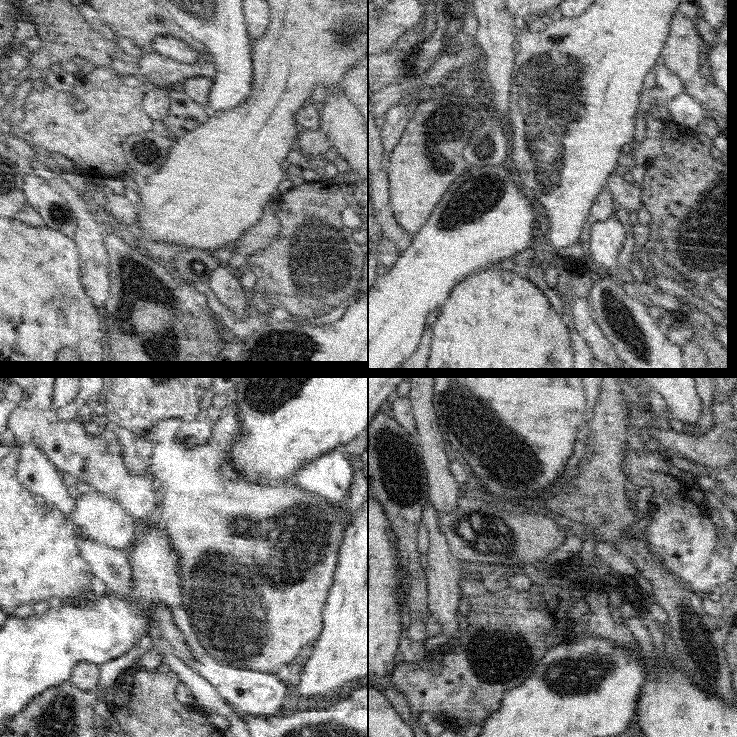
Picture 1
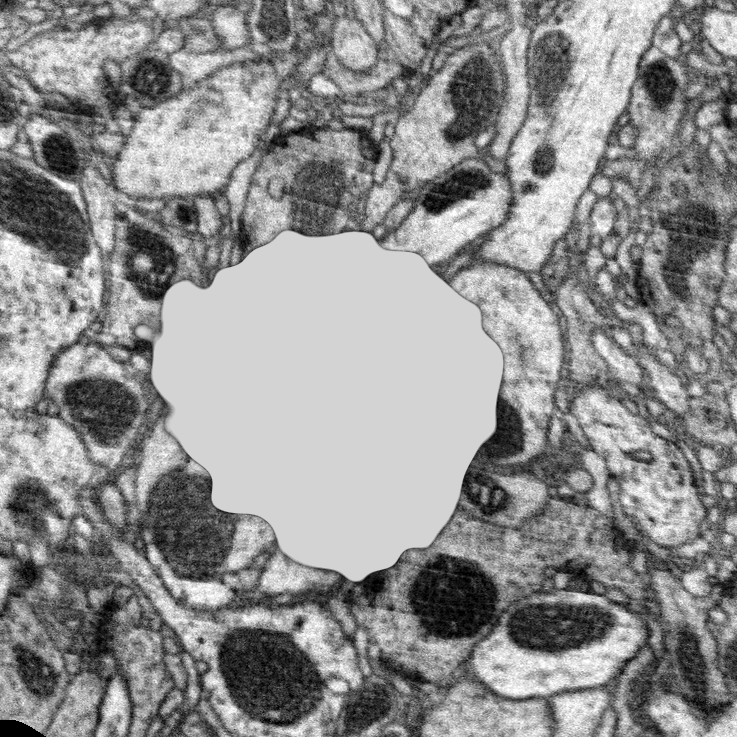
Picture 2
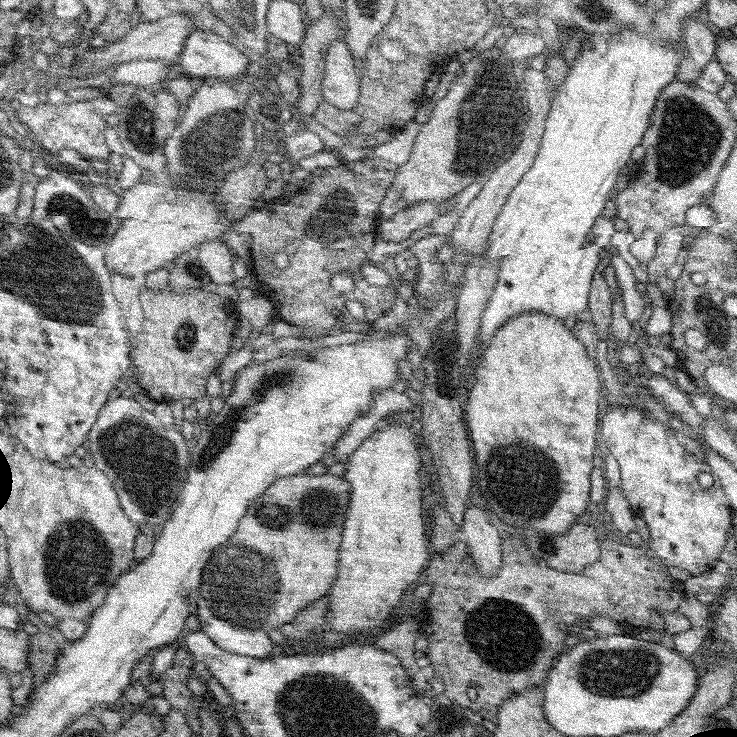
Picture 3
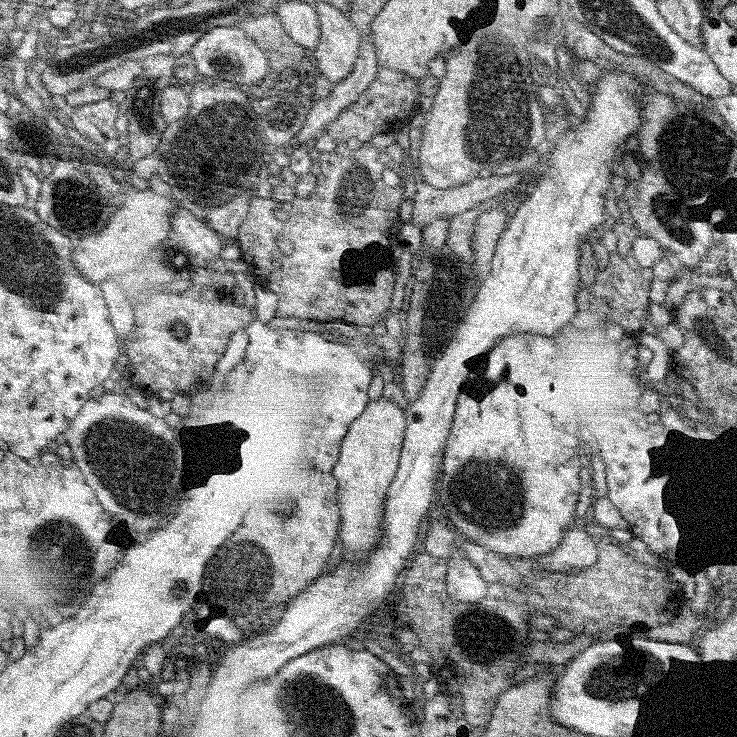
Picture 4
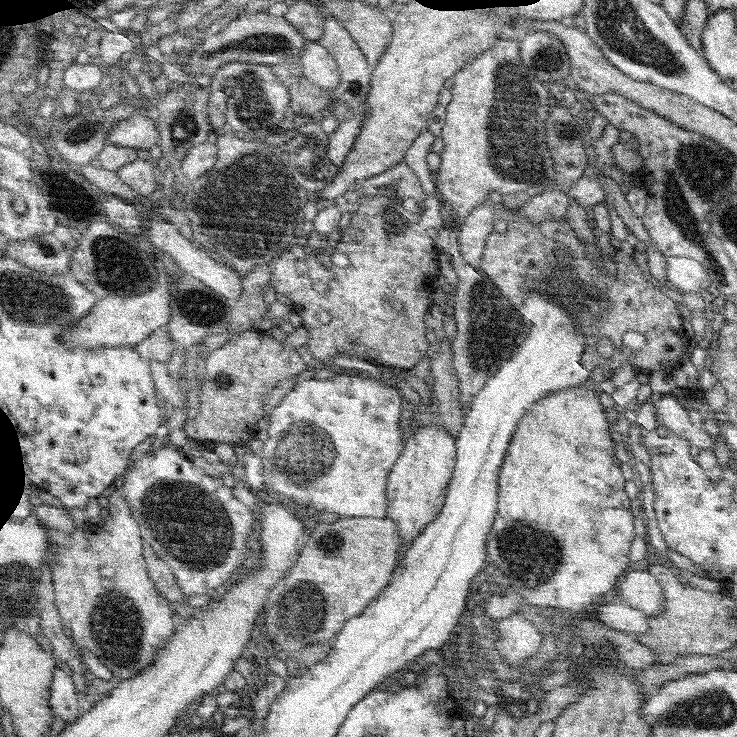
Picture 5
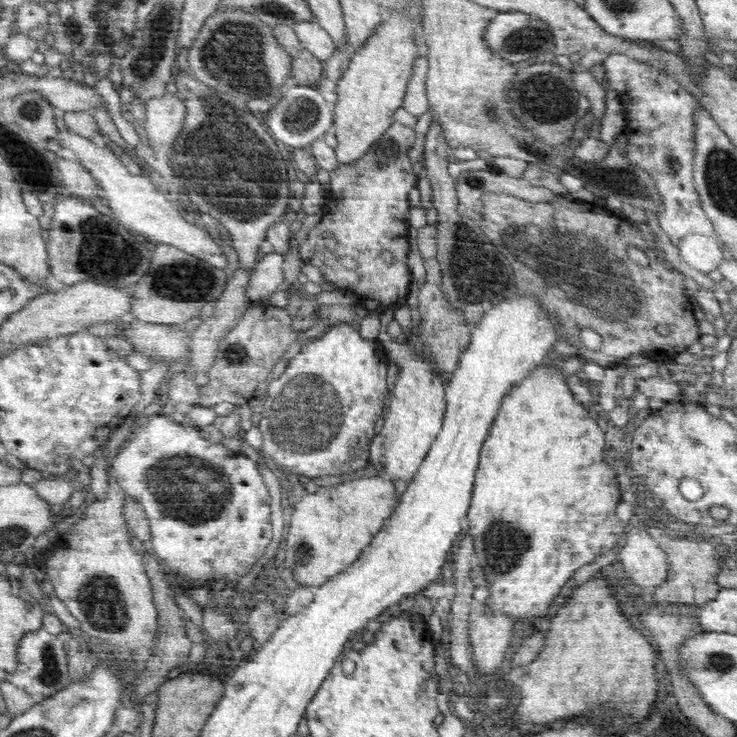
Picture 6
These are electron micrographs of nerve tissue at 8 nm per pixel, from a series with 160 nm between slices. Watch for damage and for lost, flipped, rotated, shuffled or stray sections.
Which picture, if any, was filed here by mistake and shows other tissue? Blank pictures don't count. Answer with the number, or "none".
none

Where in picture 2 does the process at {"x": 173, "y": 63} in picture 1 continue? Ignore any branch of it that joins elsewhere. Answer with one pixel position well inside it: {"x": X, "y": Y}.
{"x": 175, "y": 3}

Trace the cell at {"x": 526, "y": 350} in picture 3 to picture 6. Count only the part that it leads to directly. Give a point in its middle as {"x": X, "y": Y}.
{"x": 542, "y": 511}

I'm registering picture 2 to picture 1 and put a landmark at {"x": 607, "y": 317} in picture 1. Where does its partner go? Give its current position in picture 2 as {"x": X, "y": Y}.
{"x": 590, "y": 297}

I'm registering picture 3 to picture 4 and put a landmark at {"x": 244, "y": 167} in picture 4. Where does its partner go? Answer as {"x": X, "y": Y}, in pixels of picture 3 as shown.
{"x": 236, "y": 175}

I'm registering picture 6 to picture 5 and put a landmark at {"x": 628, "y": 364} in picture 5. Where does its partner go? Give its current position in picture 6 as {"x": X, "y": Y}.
{"x": 625, "y": 339}

